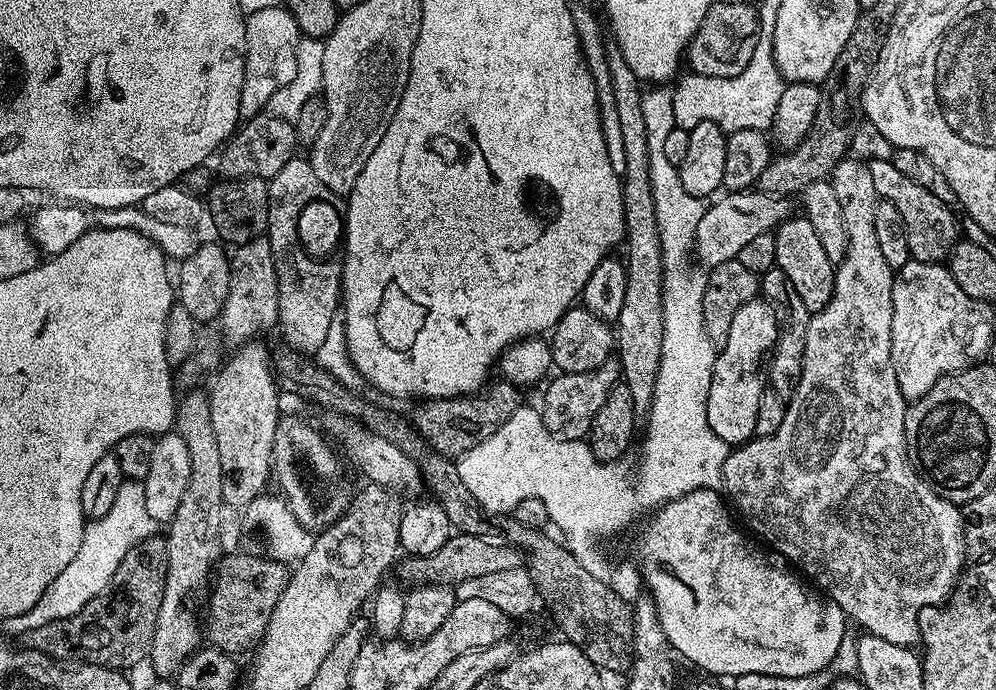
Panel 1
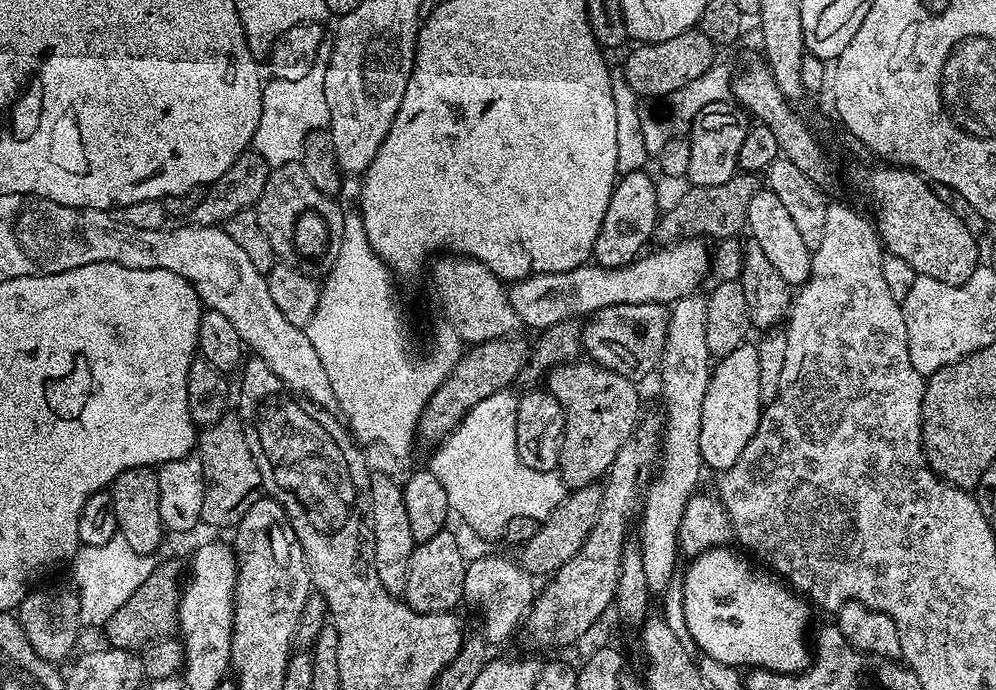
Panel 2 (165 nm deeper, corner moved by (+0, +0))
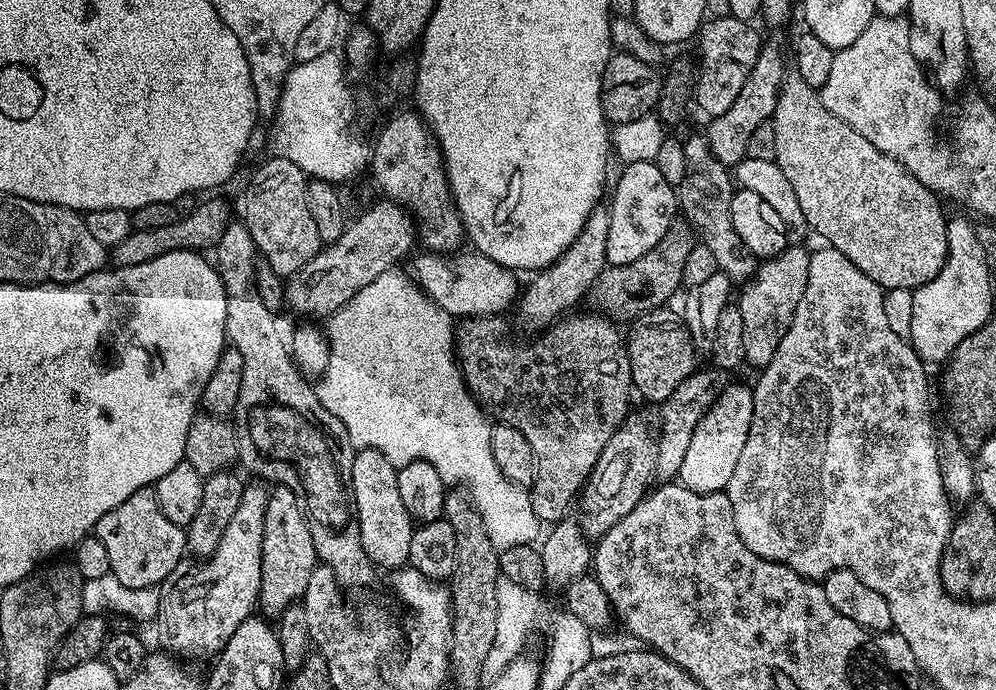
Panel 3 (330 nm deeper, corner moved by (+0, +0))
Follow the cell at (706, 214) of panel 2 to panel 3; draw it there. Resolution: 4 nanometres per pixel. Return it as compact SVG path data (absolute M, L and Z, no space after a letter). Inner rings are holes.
M676 222L670 230L666 230L662 242L658 242L650 254L642 254L642 258L626 262L626 266L606 267L591 287L590 296L596 299L595 311L613 322L635 322L647 312L665 307L668 299L676 291L681 291L682 269L686 266L686 254L690 254L693 243L691 227L687 223Z

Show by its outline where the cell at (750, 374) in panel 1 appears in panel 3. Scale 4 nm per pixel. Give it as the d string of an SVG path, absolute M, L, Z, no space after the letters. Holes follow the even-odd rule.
M730 382L720 391L720 396L706 410L702 422L694 426L690 446L686 449L686 458L682 458L682 470L678 480L692 492L710 494L727 489L730 478L734 475L734 466L738 466L738 457L742 446L746 446L746 434L750 434L750 422L754 418L754 398L749 385Z

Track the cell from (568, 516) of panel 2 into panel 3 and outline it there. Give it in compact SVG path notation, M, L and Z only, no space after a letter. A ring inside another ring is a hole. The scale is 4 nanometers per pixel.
M629 414L610 442L606 442L578 497L578 523L589 541L603 538L610 526L618 526L618 522L622 522L622 518L644 499L656 474L656 438L653 425L651 428L642 417Z

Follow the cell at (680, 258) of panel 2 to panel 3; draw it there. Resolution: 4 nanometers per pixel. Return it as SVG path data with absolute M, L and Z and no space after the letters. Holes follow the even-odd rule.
M475 250L465 251L463 254L423 254L412 264L412 272L410 271L411 279L414 281L417 288L428 297L429 300L433 300L442 310L446 310L448 315L453 318L471 318L474 316L499 316L501 314L507 313L507 308L510 309L517 303L518 297L522 292L522 284L516 281L517 273L511 268L502 266L498 262L494 262L490 258L483 256L481 252Z

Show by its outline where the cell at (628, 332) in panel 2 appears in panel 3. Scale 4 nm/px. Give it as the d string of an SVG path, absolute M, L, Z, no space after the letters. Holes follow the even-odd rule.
M671 307L655 308L647 312L631 325L632 333L627 333L628 357L632 367L632 387L645 401L651 396L660 396L664 401L697 371L698 353L690 338L690 330L684 325L684 317L679 311L671 312Z

